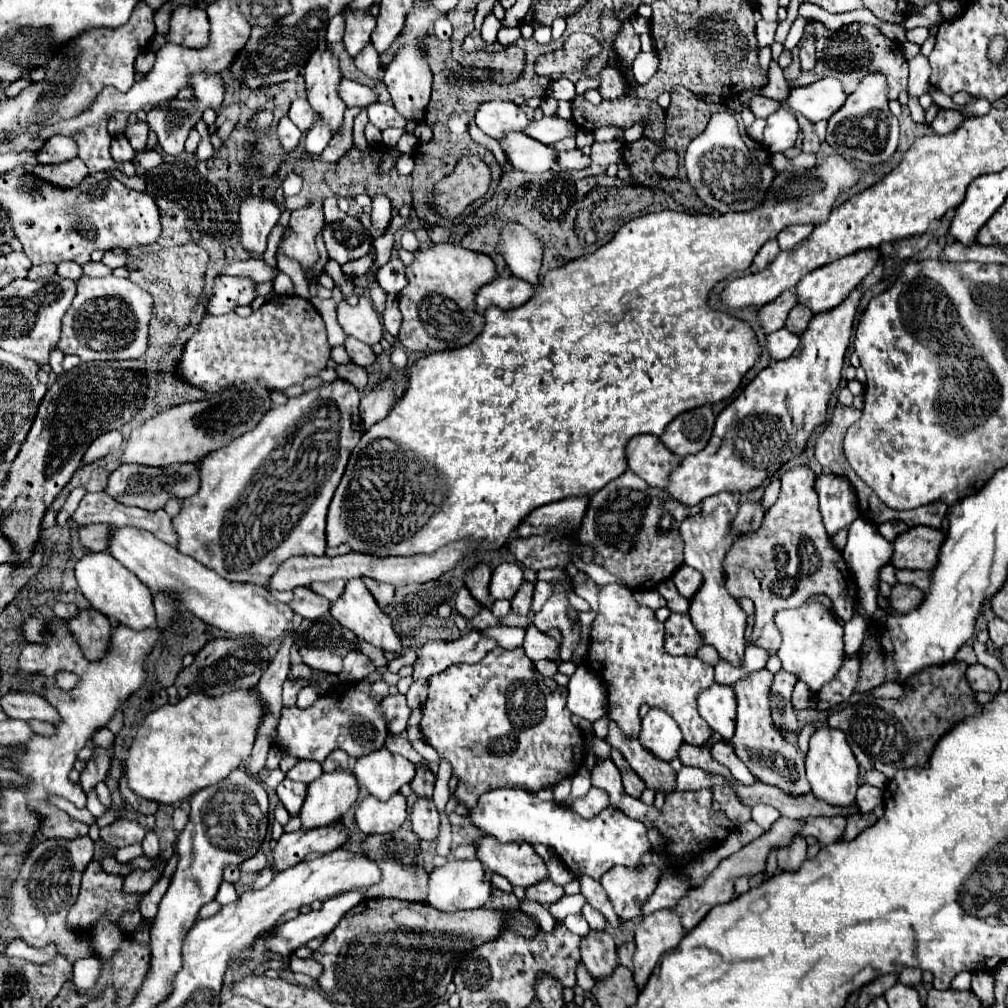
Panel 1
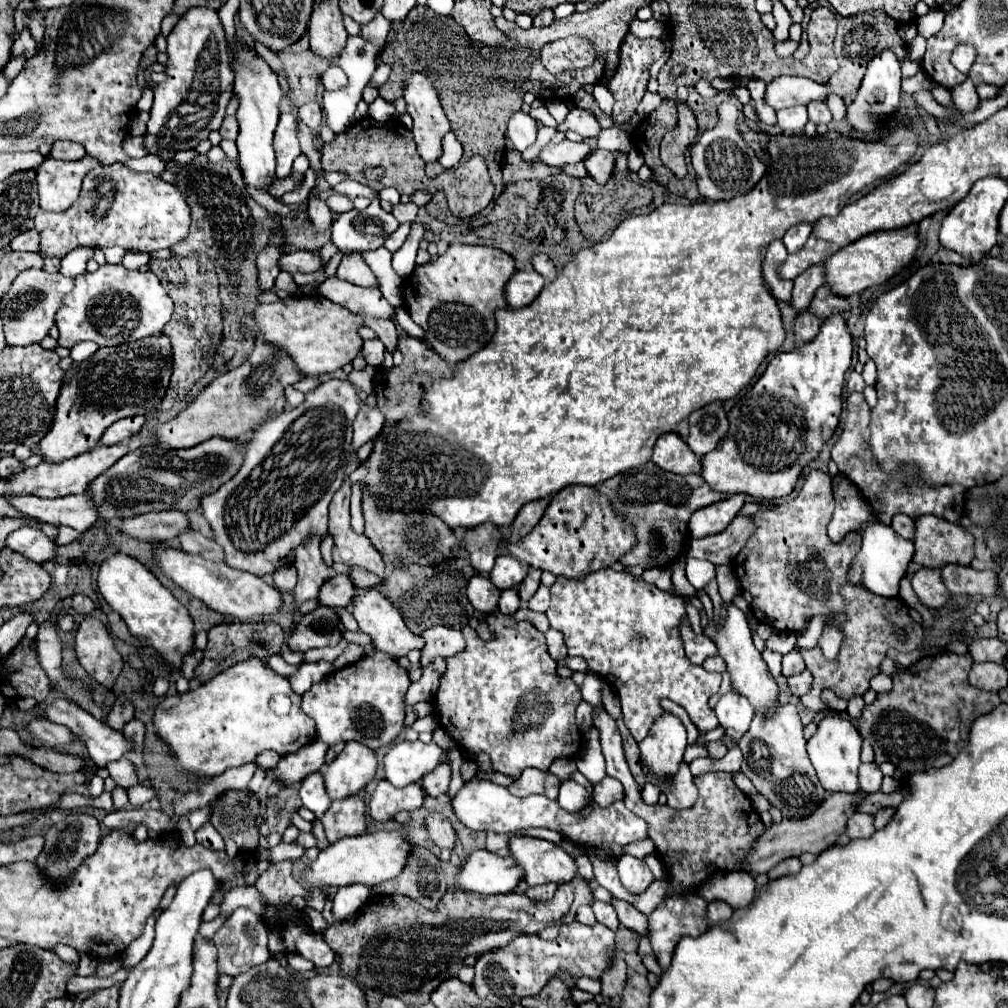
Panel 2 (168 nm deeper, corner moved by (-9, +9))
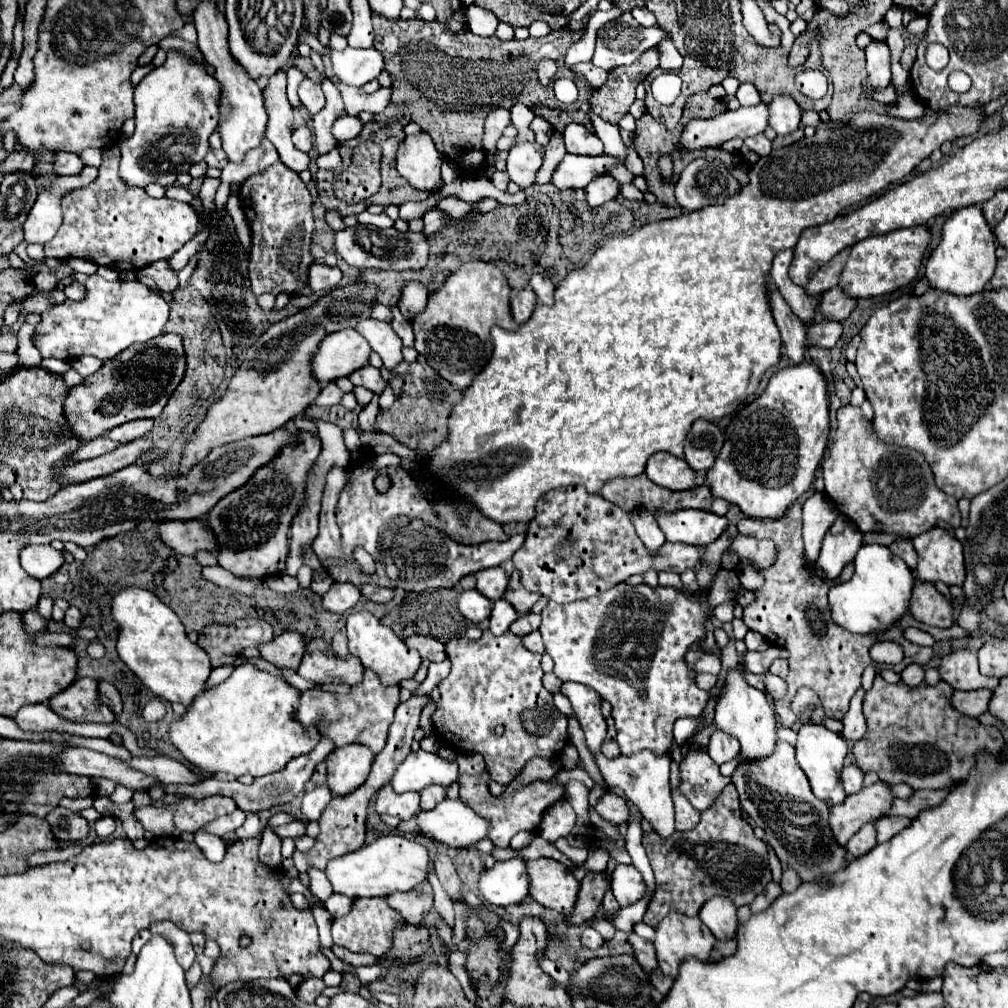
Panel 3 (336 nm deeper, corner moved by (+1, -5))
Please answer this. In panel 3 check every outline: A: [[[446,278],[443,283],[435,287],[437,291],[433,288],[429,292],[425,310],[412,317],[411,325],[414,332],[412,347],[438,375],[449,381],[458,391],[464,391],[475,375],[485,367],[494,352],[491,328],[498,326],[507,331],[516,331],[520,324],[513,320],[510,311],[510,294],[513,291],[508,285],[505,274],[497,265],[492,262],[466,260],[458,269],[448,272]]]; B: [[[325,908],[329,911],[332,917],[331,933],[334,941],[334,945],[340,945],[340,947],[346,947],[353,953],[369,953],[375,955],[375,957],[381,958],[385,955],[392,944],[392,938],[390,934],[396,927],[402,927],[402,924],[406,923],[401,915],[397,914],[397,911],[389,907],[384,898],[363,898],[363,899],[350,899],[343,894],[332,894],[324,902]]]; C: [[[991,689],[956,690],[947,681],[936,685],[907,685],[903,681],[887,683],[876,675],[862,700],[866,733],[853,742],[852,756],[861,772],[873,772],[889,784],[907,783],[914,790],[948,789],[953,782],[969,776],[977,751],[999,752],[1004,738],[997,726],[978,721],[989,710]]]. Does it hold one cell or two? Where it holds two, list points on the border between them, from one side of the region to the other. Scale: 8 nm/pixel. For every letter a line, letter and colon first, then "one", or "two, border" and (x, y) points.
A: one
B: two, border (354, 899), (350, 910), (346, 914), (332, 918)
C: two, border (955, 689), (950, 698), (952, 706), (963, 714), (976, 718)

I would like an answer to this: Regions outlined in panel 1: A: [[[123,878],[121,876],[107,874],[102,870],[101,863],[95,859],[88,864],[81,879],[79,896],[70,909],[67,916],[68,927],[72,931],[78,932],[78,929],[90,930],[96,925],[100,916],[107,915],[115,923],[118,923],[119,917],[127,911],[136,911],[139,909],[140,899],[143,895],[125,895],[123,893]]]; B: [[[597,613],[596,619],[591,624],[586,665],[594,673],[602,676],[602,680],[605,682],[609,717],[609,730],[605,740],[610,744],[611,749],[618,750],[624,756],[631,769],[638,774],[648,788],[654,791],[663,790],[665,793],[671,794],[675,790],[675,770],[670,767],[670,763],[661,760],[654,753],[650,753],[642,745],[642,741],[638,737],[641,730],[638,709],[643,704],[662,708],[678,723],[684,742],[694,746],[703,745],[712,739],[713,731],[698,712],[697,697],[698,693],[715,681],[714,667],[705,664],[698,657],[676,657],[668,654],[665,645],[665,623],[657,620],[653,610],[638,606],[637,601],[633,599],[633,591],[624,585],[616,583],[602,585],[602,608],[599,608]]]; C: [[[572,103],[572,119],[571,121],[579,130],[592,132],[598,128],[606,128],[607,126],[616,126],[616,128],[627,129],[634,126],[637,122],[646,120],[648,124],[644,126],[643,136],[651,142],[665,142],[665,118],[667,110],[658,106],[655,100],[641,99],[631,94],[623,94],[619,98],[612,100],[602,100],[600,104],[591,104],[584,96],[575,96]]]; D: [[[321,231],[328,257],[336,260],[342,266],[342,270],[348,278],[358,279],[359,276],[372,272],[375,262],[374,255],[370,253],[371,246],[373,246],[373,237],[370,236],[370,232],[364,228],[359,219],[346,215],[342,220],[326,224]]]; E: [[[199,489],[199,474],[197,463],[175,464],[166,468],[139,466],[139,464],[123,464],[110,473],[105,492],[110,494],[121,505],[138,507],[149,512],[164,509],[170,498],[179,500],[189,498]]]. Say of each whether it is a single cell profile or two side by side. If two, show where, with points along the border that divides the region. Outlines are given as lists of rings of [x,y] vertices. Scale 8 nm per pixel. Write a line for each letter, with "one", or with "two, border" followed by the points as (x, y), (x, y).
A: one
B: two, border (609, 719), (611, 718), (615, 721), (627, 736), (637, 736)
C: one
D: two, border (369, 253), (355, 259), (341, 265)
E: one

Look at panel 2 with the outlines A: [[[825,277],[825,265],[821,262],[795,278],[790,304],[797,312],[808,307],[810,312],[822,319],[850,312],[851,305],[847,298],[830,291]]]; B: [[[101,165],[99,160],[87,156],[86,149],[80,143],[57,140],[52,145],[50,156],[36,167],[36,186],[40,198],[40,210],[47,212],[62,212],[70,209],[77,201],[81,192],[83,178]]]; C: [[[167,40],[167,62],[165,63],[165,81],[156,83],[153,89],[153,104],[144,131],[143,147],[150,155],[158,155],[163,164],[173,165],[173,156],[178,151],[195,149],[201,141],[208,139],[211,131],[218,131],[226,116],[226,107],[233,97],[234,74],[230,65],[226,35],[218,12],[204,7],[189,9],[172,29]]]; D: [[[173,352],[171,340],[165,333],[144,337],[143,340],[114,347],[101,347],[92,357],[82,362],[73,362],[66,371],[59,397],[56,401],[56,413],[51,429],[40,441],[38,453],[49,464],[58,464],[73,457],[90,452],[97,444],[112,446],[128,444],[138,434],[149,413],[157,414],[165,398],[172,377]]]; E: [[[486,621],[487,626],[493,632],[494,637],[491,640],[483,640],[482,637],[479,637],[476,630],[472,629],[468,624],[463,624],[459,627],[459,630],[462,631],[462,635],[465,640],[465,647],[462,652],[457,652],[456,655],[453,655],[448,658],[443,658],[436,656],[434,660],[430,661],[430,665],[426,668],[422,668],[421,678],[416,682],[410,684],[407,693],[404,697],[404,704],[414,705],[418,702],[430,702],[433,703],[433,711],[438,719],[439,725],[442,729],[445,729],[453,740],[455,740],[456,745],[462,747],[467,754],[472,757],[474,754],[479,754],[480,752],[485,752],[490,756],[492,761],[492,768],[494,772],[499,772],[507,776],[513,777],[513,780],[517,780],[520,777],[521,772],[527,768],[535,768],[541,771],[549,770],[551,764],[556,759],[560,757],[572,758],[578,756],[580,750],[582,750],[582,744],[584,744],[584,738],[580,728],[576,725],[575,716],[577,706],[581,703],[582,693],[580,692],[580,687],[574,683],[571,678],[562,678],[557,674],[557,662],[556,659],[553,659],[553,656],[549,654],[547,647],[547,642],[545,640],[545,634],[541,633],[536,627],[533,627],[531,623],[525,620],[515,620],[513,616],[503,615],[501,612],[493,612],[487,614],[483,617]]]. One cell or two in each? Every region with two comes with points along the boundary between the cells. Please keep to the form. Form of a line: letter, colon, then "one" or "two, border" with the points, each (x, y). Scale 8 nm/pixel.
A: two, border (825, 284), (811, 297), (809, 306)
B: two, border (49, 156), (66, 160), (74, 160), (86, 156)
C: one
D: two, border (147, 418), (144, 415), (134, 415), (116, 420), (100, 436), (100, 443)
E: two, border (446, 658), (445, 668), (439, 679), (438, 688), (433, 694), (433, 702)

